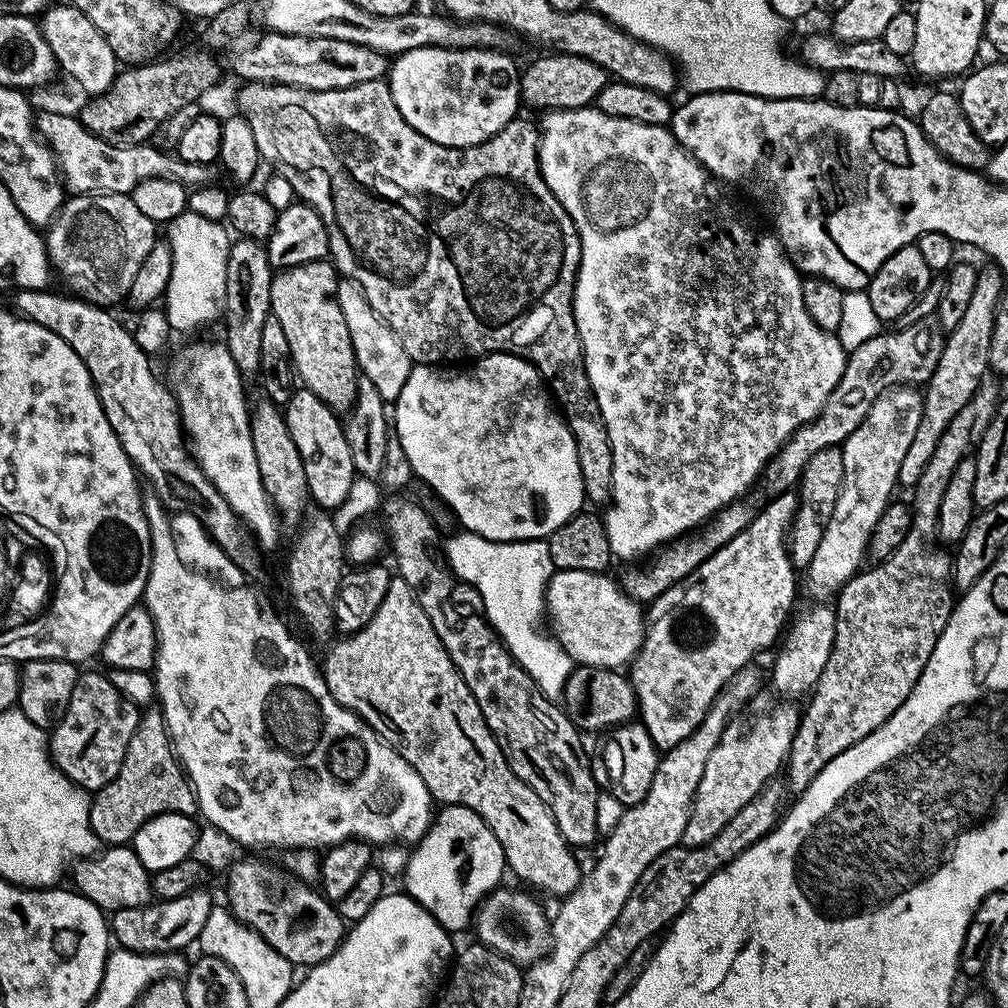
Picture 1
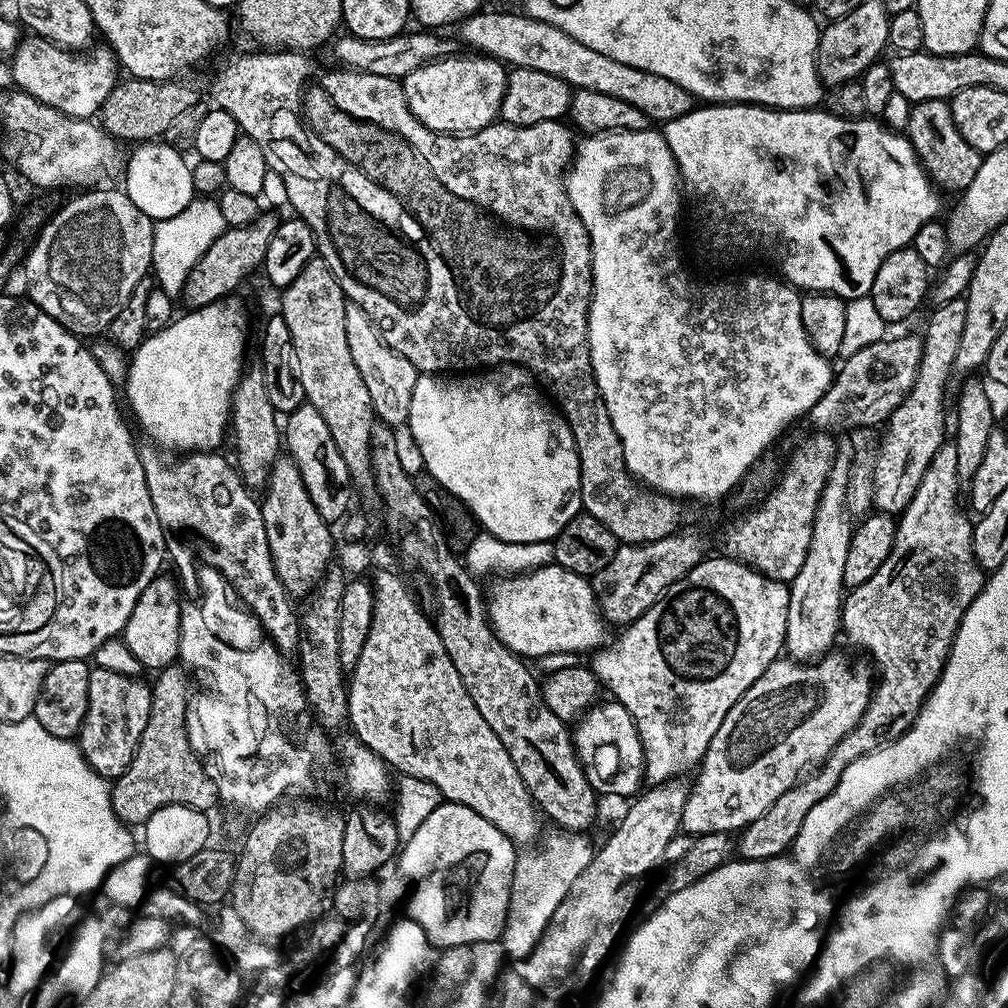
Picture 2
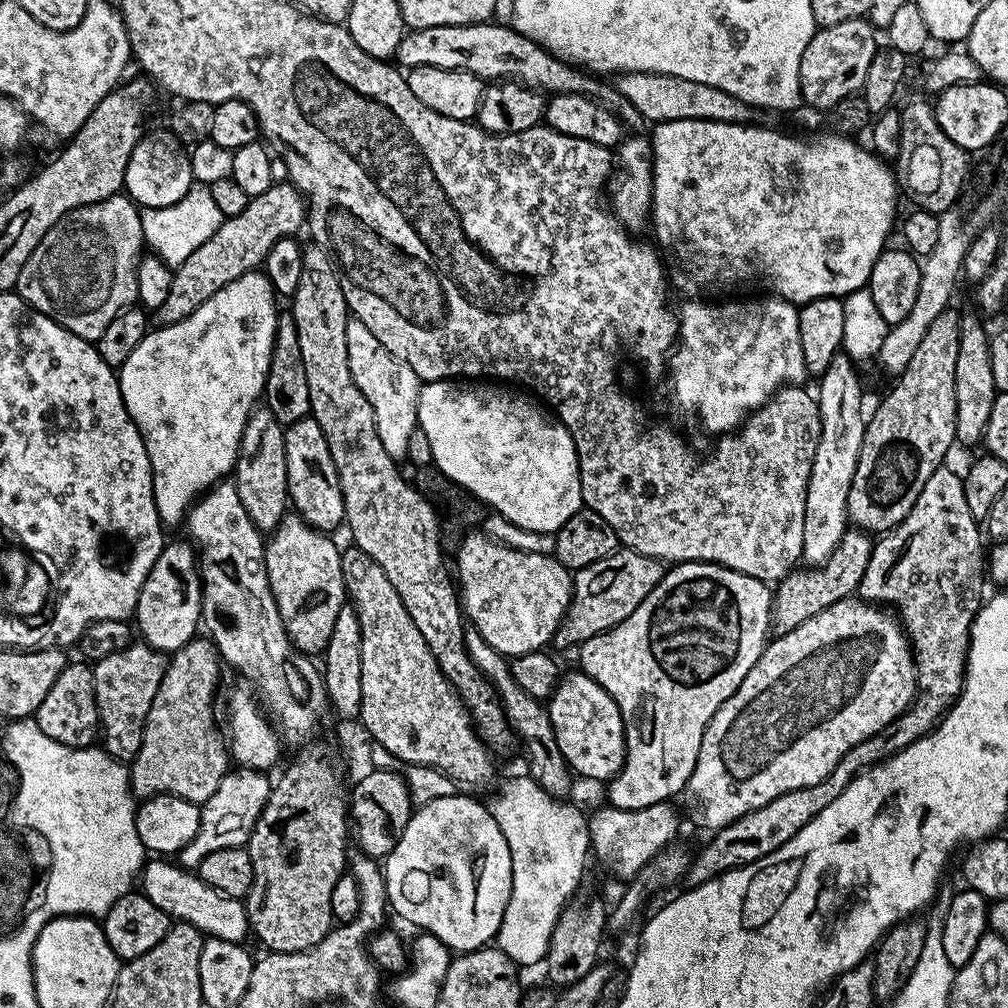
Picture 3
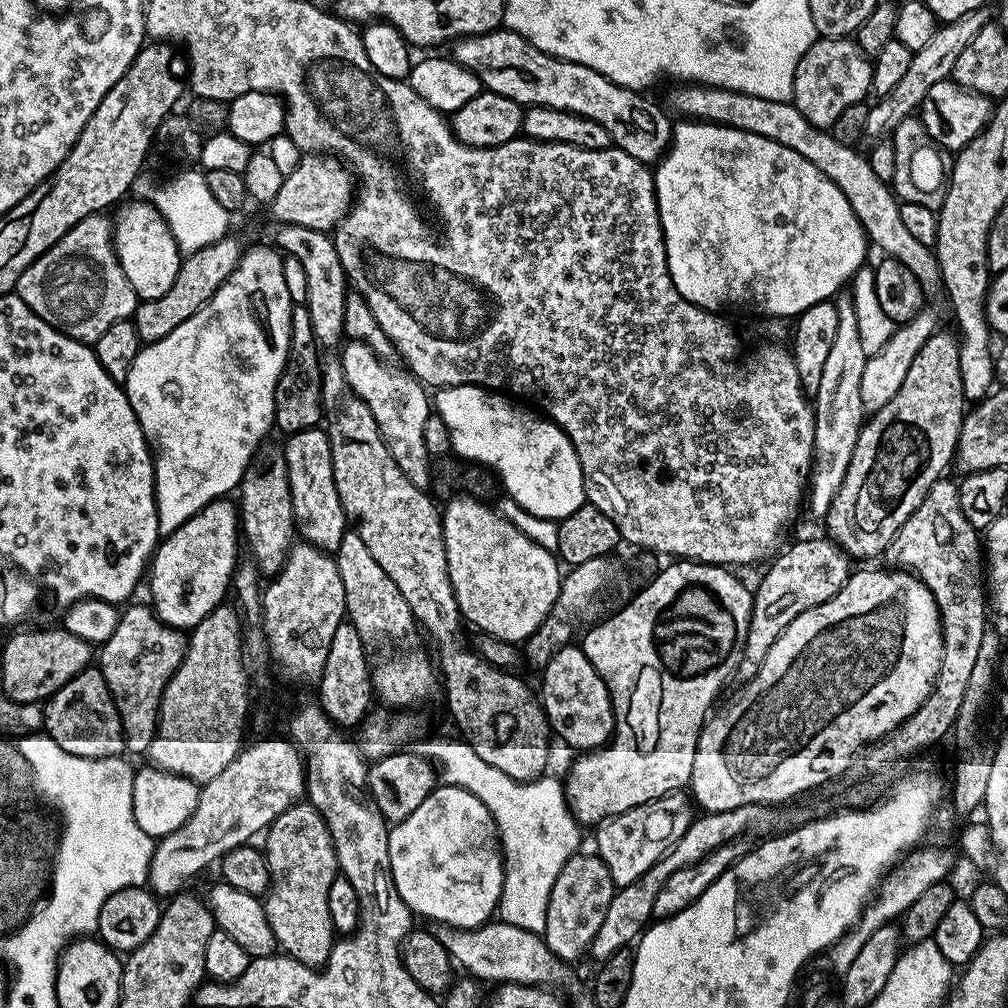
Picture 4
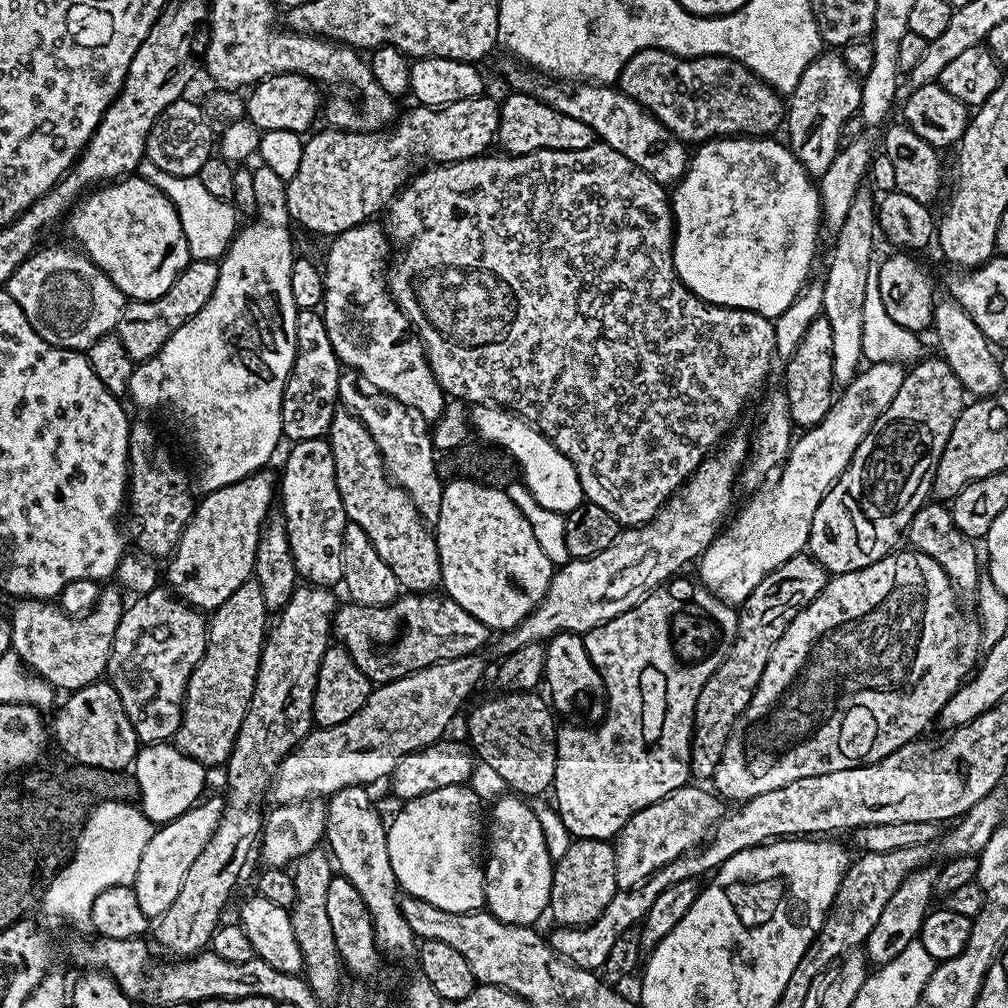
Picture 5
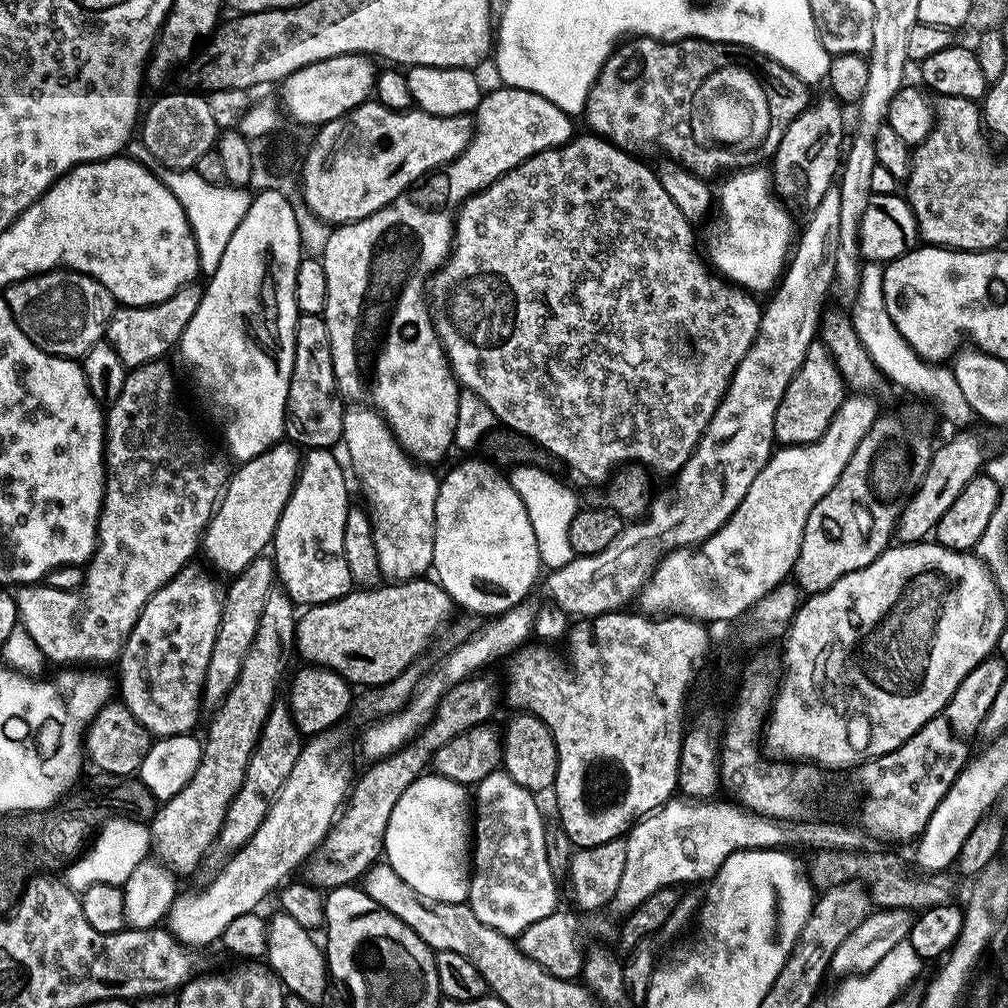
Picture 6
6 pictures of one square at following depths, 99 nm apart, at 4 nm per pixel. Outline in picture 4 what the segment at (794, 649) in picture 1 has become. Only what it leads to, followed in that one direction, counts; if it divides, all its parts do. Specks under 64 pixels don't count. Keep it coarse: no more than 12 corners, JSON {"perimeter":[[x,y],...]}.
{"perimeter":[[851,291],[814,394],[806,508],[820,518],[846,478],[866,420]]}

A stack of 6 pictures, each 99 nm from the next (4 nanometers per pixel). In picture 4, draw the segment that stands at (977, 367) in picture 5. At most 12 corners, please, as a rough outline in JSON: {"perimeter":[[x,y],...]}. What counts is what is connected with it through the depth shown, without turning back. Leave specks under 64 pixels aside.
{"perimeter":[[685,83],[667,107],[770,138],[836,184],[864,234],[929,297],[940,264],[867,155],[795,104]]}

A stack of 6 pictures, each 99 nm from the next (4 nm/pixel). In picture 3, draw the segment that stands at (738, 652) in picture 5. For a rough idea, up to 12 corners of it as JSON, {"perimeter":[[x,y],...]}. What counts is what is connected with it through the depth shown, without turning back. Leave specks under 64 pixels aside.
{"perimeter":[[855,526],[825,564],[775,585],[771,631],[784,636],[849,599],[870,566],[873,537]]}

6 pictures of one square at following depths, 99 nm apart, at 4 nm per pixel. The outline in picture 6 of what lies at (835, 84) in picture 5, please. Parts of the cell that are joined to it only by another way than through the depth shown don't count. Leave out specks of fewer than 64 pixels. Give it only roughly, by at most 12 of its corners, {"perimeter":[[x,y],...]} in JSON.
{"perimeter":[[825,94],[790,122],[770,175],[777,197],[811,210],[834,187],[846,133]]}

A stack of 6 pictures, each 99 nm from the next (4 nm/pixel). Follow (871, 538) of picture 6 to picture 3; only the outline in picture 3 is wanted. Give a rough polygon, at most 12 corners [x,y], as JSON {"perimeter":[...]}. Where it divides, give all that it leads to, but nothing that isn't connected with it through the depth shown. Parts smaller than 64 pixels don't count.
{"perimeter":[[960,317],[867,417],[848,519],[883,534],[956,444]]}

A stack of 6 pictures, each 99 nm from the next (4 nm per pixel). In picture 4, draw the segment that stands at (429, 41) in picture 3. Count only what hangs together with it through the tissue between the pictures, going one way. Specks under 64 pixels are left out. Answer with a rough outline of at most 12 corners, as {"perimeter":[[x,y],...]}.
{"perimeter":[[522,34],[451,41],[451,59],[522,106],[590,118],[655,165],[673,117],[643,91]]}

